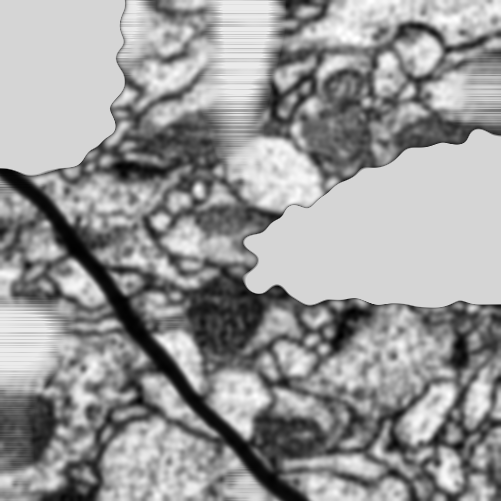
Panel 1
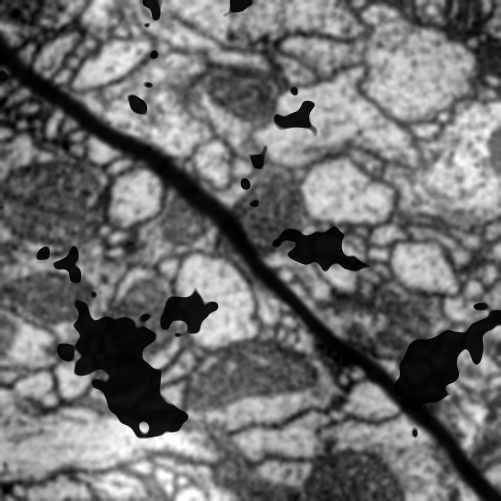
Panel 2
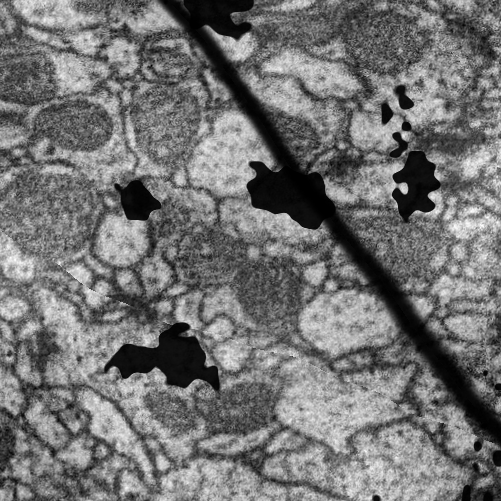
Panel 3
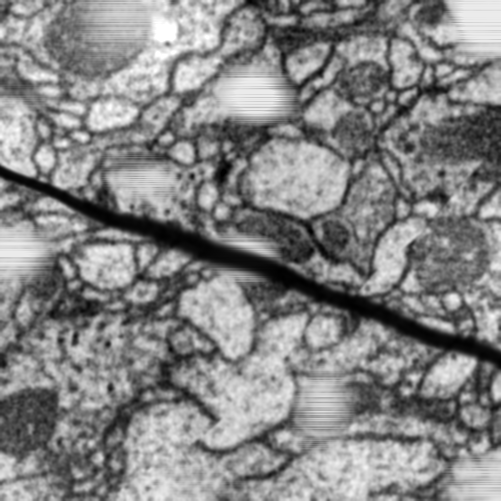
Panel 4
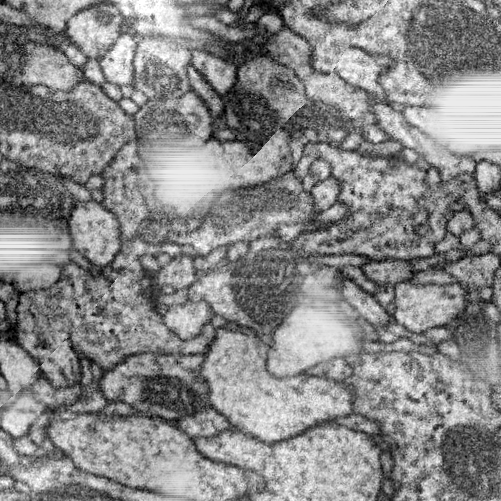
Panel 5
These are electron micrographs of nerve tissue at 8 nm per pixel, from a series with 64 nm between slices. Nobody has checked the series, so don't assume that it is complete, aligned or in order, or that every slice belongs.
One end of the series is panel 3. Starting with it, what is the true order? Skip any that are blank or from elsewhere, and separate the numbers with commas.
3, 2, 1, 5, 4

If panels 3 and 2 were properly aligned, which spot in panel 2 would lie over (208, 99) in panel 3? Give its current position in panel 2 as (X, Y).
(178, 348)

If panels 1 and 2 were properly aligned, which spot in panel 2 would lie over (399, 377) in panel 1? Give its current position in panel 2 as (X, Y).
(113, 113)

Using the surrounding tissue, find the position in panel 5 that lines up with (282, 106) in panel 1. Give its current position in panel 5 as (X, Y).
(220, 108)

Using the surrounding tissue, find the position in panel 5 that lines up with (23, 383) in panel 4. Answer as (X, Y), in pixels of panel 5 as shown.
(482, 425)

